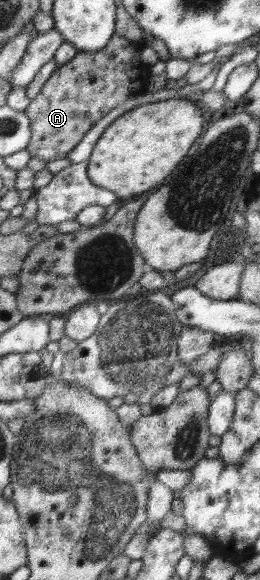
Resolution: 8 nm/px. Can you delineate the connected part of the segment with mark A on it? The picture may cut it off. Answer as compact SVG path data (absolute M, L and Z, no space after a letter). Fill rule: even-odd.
M116 34L102 51L79 51L68 63L59 65L24 111L31 122L31 140L27 150L47 163L64 159L98 119L118 107L114 103L142 96L151 76L149 66L140 57L142 47L143 44Z

